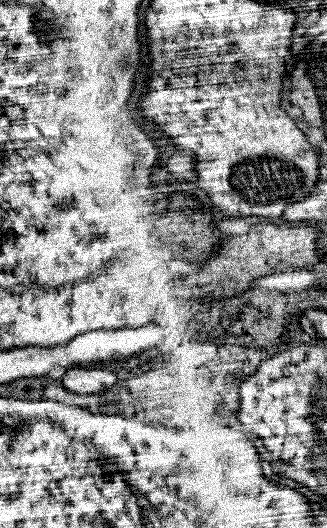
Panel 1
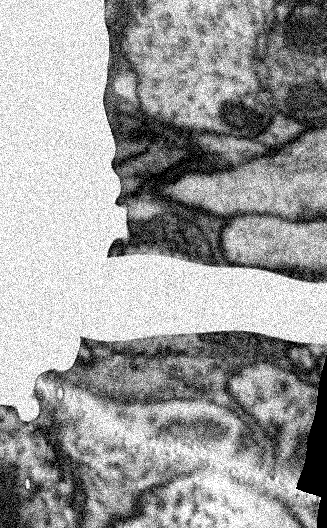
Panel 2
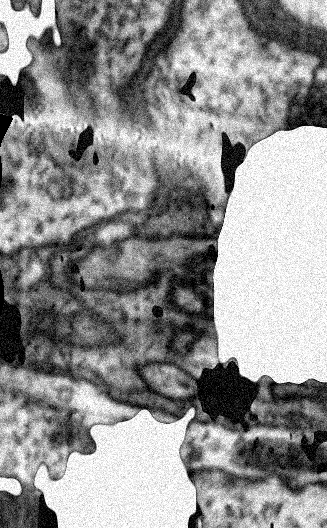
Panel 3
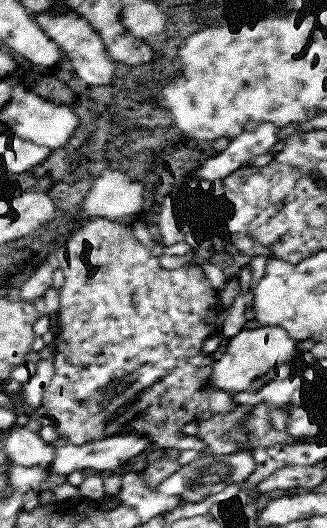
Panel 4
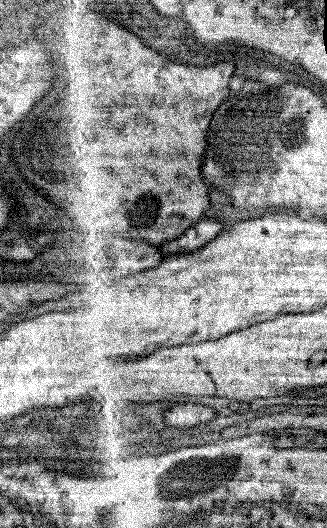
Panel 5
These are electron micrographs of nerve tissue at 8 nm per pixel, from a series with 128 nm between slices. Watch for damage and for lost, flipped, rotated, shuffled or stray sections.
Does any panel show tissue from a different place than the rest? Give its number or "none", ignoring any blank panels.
4

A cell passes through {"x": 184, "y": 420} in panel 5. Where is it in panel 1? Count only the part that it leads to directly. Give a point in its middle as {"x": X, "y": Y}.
{"x": 78, "y": 381}

